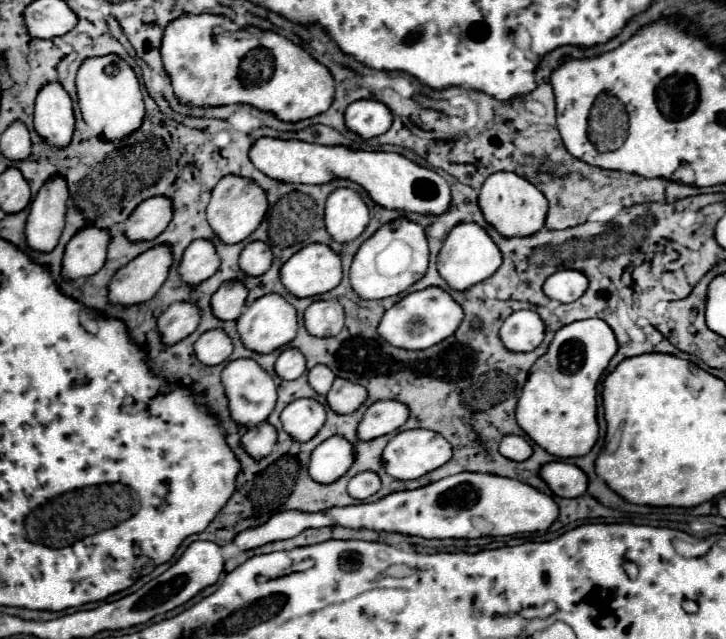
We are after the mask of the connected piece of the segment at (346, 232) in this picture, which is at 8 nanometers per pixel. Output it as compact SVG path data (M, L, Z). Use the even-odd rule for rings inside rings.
M335 189L325 205L325 227L337 243L357 239L369 223L369 209L351 189Z

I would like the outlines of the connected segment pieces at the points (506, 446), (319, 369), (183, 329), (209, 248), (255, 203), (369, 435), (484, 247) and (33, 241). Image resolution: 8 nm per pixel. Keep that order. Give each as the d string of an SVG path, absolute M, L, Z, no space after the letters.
M507 435L501 439L499 443L499 453L511 461L525 461L531 457L533 449L531 445L523 439L523 437L517 437L517 435Z
M315 365L309 373L307 373L307 379L309 379L309 385L319 393L319 395L327 395L333 381L335 381L335 375L331 373L331 369L327 369L327 365Z
M175 303L169 305L157 319L157 331L165 345L175 345L191 335L199 325L199 311L195 305Z
M205 239L193 241L179 263L179 277L183 283L195 287L203 281L207 281L217 269L219 269L219 255L215 251L215 245Z
M223 177L223 181L219 181L213 189L211 203L207 207L207 221L223 243L233 245L247 239L259 227L265 211L267 197L263 197L263 189L259 189L259 185L243 177Z
M377 401L373 403L359 427L357 427L357 439L359 441L371 441L375 437L387 435L397 431L407 421L407 407L399 401Z
M475 223L457 225L445 239L439 255L437 255L437 271L447 281L447 285L455 291L467 291L469 287L491 277L501 265L499 247L491 241L491 237Z
M51 177L31 203L25 225L25 241L29 249L41 253L55 249L63 231L63 217L67 211L65 201L67 185L63 185L63 177Z

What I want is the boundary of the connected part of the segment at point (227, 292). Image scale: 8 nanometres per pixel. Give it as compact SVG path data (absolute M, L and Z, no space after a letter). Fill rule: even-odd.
M227 281L211 297L211 313L221 321L237 319L239 313L243 313L245 299L247 299L247 289L243 289L243 283Z

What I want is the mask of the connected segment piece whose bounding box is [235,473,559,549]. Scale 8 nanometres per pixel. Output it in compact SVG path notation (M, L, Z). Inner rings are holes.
M457 473L439 479L431 485L413 491L397 491L373 503L359 503L351 507L327 509L327 513L299 513L283 511L271 517L265 525L247 529L235 537L239 549L255 549L271 541L291 539L313 527L347 527L373 529L415 535L423 539L475 539L475 537L503 537L529 531L545 531L559 515L555 501L535 487L517 479L505 479L489 473Z

